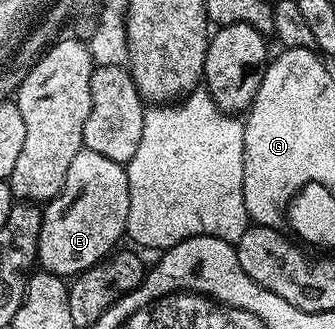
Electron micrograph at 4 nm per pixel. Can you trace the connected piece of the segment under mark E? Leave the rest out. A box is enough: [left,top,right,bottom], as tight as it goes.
[36,149,130,277]

